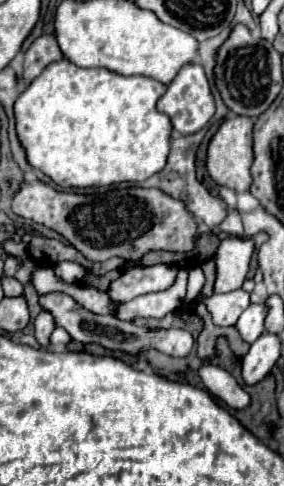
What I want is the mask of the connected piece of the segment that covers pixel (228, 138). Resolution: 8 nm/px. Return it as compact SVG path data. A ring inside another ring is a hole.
M230 116L228 120L224 120L224 124L218 128L214 138L210 140L208 154L206 154L206 168L208 168L210 178L216 184L228 186L236 192L248 192L250 190L250 186L252 186L250 166L254 162L252 126L254 126L254 120L248 116Z

